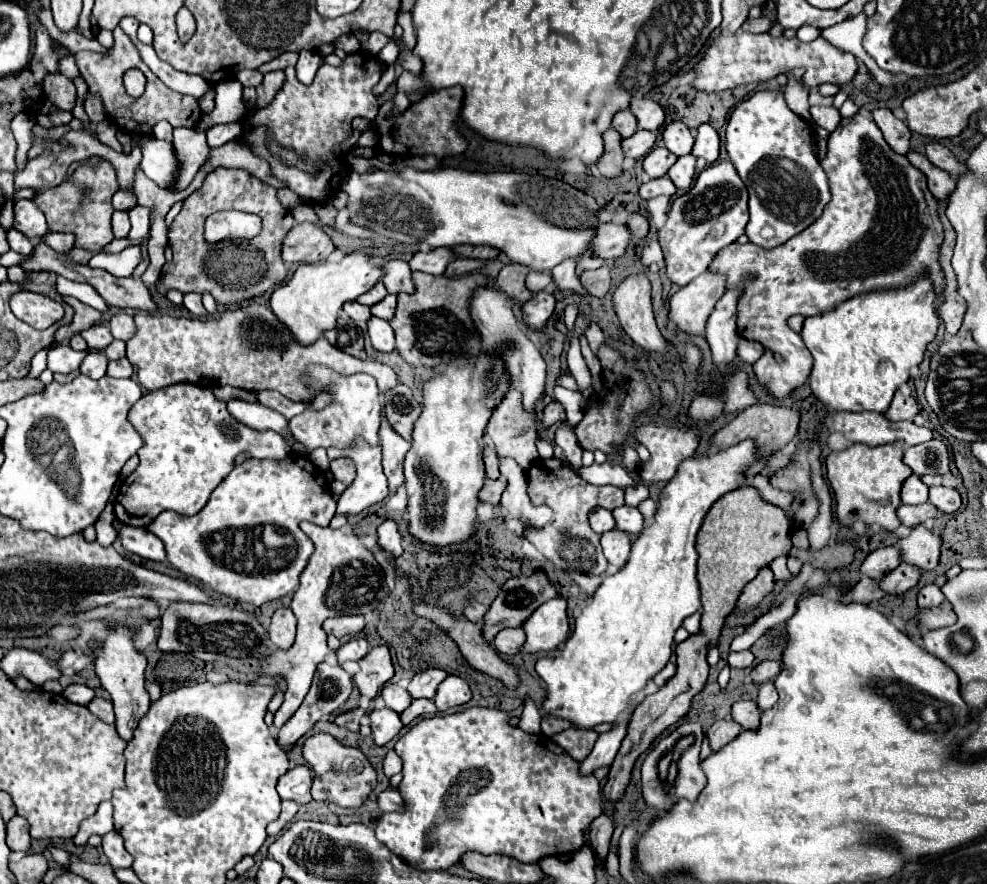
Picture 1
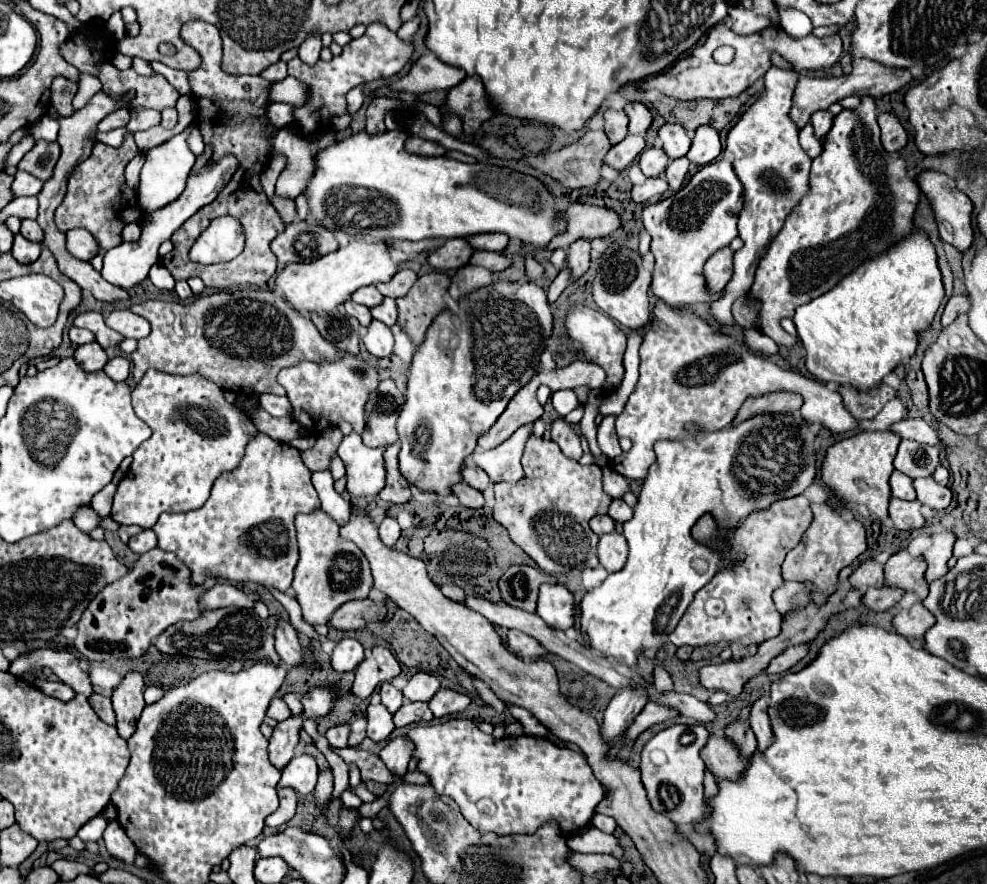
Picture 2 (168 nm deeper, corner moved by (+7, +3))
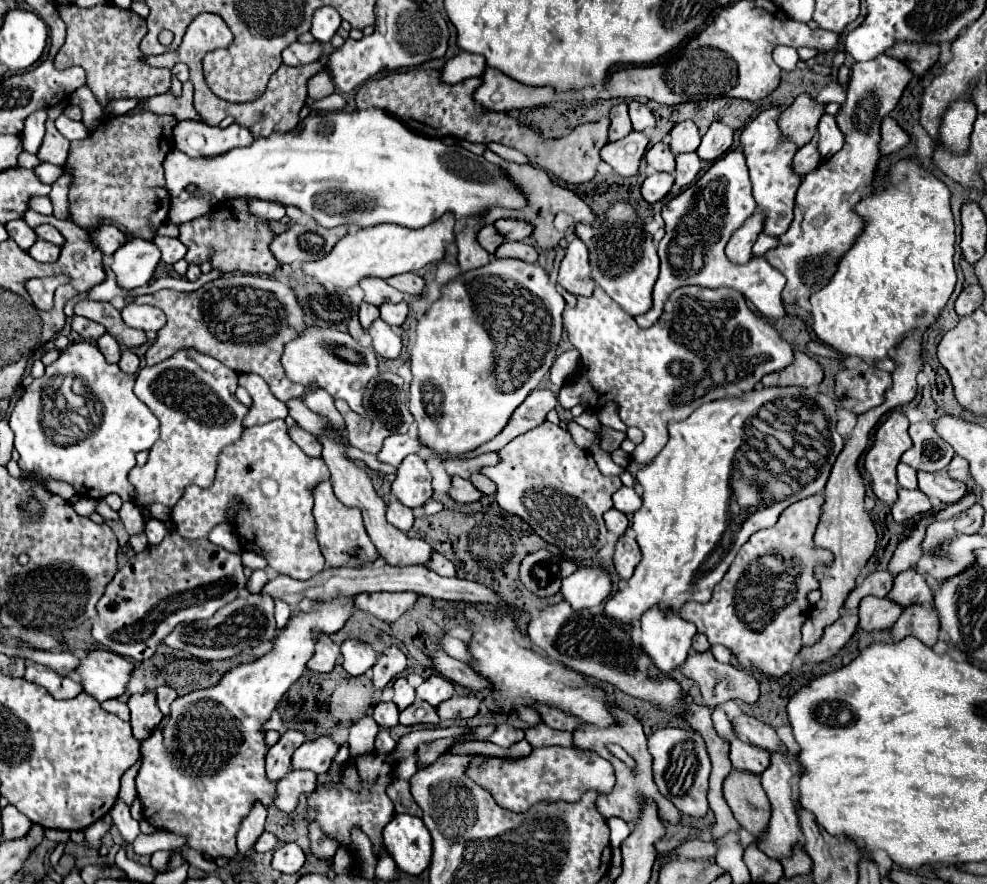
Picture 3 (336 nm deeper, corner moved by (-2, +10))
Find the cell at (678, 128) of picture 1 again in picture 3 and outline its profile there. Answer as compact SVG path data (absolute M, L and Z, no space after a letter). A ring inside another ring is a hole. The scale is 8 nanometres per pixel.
M691 120L679 122L671 130L671 152L683 154L683 152L695 152L699 148L701 134L697 126Z

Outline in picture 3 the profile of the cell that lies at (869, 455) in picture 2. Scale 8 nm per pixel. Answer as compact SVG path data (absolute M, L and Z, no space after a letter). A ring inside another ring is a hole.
M891 412L887 420L877 428L873 446L865 452L865 470L871 476L873 492L885 504L893 504L897 500L897 476L895 466L905 450L911 446L911 438L907 434L909 420L903 412Z

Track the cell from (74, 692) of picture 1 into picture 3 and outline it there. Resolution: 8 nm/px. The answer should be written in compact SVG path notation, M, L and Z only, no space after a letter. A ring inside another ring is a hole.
M27 666L25 678L29 682L37 682L39 686L47 688L47 692L55 698L73 698L83 690L81 684L75 682L73 678L61 676L55 670L45 668L45 666Z

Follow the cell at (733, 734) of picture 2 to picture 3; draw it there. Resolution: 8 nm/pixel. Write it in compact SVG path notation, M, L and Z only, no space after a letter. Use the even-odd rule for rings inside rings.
M739 738L731 740L729 758L731 758L733 768L749 770L755 774L761 774L765 770L765 766L769 766L769 750L749 744L749 742L743 742Z

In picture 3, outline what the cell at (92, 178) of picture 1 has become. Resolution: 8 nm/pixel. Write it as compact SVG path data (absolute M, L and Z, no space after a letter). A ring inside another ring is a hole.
M153 112L109 116L85 140L71 142L67 160L73 172L69 190L71 220L81 228L95 228L99 222L109 220L129 236L153 238L155 234L147 230L147 224L163 224L171 206L161 162L173 148L175 124L175 116L159 116Z

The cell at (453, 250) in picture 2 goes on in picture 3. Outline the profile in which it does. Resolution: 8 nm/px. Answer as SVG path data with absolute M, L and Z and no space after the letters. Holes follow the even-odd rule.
M493 226L481 228L481 230L477 232L477 240L479 240L479 244L481 244L489 254L493 254L493 252L497 250L497 246L503 242L503 238L497 234L497 230L493 230Z

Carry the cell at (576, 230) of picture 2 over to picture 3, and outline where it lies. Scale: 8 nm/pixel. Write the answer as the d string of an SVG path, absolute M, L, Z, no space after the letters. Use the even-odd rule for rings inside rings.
M485 150L483 156L485 156L489 162L493 162L493 164L505 168L505 172L527 192L527 198L529 198L529 206L527 206L525 210L521 210L521 212L511 212L511 210L505 210L505 208L489 210L489 214L483 216L483 226L485 226L485 224L493 224L493 222L499 220L499 218L513 218L513 220L527 222L527 224L533 226L533 234L531 234L531 236L535 238L537 246L543 248L543 250L551 250L551 248L555 248L563 238L575 236L575 226L577 226L579 222L591 224L591 222L597 220L597 214L595 214L575 192L557 186L557 184L549 178L549 174L547 174L545 170L533 168L533 166L529 166L529 164L519 166L519 164L505 162L505 160L501 160L497 154L493 154L491 150Z

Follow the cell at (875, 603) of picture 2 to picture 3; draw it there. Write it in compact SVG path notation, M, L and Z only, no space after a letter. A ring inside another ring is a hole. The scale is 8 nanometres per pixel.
M865 596L859 604L859 624L863 626L863 630L891 628L901 616L901 612L903 606L889 598Z

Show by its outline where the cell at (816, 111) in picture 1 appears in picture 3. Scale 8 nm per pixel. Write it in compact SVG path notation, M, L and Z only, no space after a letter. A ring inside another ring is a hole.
M823 114L821 120L819 120L819 152L821 152L821 158L827 160L831 158L837 150L841 150L843 146L843 134L841 130L837 128L837 122L835 122L835 116L831 114Z

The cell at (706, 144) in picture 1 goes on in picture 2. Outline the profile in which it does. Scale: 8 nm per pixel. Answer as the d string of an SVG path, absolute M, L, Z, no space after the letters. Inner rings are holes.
M704 125L696 129L696 137L692 139L692 147L688 151L688 159L696 165L706 165L712 163L722 151L722 143L720 143L720 135L714 127Z

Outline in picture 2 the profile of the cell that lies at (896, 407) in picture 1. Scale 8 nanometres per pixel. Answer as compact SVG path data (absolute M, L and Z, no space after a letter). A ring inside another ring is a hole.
M884 383L878 385L878 389L868 389L868 391L858 391L848 387L838 387L838 393L842 395L844 407L858 419L874 419L876 413L882 411L882 407L896 397L896 391Z

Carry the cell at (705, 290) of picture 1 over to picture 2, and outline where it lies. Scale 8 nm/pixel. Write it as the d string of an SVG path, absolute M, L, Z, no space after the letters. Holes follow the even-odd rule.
M730 247L718 249L704 265L704 277L710 291L722 291L724 285L732 279L732 257L734 251Z

